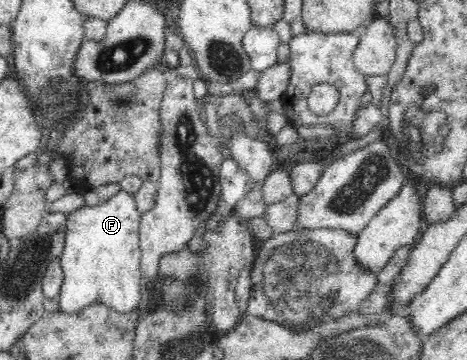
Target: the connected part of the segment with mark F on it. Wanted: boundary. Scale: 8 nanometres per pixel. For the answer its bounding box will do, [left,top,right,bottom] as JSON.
[56,189,144,313]

